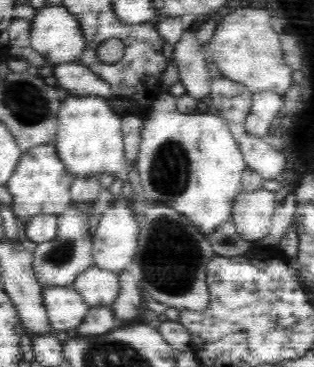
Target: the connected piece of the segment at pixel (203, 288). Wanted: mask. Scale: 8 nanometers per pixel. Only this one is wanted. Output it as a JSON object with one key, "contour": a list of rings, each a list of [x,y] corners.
{"contour":[[[156,203],[143,206],[144,218],[139,227],[138,262],[142,267],[142,292],[161,304],[178,310],[206,310],[210,293],[206,282],[206,267],[216,254],[210,242],[200,234],[194,223],[180,212]]]}

